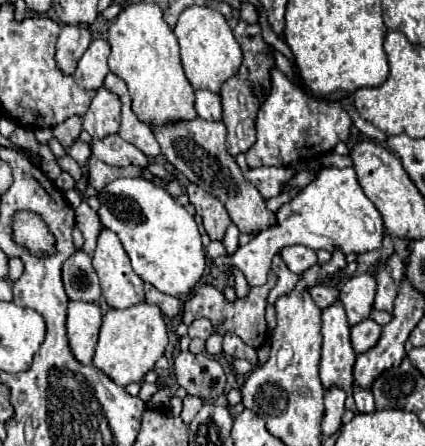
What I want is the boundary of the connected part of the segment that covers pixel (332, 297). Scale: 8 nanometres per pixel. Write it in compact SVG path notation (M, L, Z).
M315 286L315 288L311 290L311 296L313 296L315 304L317 304L321 310L329 308L333 302L339 300L339 292L337 292L337 288L333 288L333 286Z

